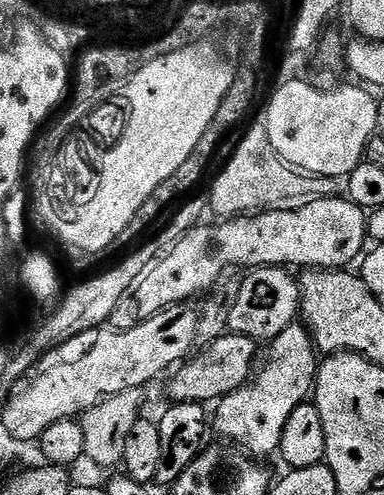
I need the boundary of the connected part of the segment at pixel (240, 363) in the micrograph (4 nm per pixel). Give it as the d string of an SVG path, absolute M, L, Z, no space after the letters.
M230 332L224 334L222 338L218 338L213 344L202 347L194 357L184 361L170 375L170 378L172 377L170 401L172 403L218 403L220 398L224 398L226 394L232 394L233 391L239 390L247 382L251 381L253 371L257 366L257 358L255 362L255 349L257 349L255 339Z

